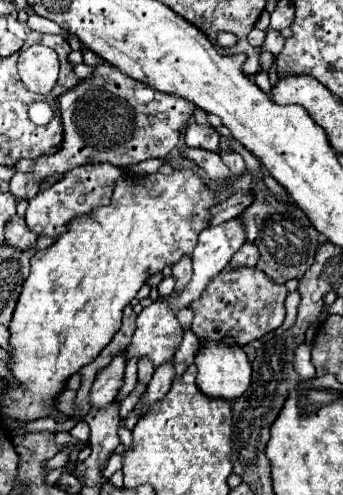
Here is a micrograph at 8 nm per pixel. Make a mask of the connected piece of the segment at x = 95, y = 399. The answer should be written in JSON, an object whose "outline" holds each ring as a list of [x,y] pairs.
{"outline":[[[118,354],[108,368],[104,368],[90,390],[90,406],[92,408],[106,408],[114,402],[124,378],[124,354]]]}

